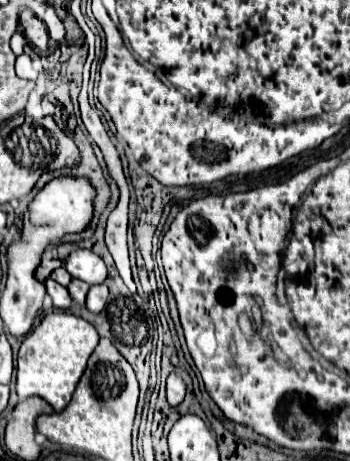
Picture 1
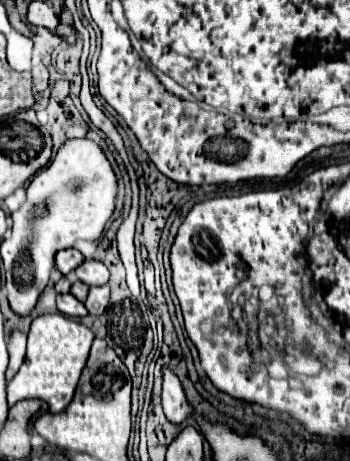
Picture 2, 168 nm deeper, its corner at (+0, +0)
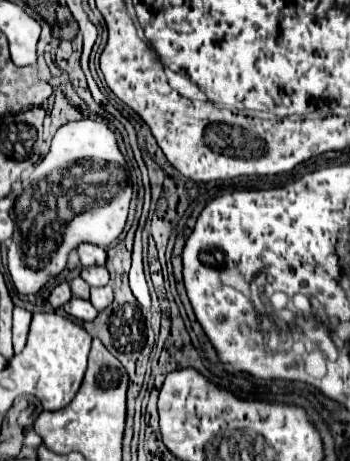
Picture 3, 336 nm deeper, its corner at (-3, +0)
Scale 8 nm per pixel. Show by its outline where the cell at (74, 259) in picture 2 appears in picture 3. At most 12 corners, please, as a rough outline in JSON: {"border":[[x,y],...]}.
{"border":[[93,243],[79,245],[81,265],[105,265],[107,251]]}

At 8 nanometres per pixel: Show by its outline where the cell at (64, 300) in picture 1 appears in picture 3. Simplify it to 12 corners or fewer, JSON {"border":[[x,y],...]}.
{"border":[[71,299],[67,315],[79,321],[93,321],[97,309],[91,301]]}

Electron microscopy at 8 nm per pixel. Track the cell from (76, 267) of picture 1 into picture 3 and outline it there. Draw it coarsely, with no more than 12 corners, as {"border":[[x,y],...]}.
{"border":[[83,267],[81,277],[91,287],[109,283],[107,267]]}

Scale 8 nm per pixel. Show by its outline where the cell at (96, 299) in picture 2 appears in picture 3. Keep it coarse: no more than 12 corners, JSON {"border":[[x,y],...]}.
{"border":[[111,285],[91,289],[89,301],[103,311],[113,303]]}

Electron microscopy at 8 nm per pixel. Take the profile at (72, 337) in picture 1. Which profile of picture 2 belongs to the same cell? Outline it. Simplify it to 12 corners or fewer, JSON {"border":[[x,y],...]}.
{"border":[[62,313],[36,317],[8,405],[64,411],[94,333]]}

